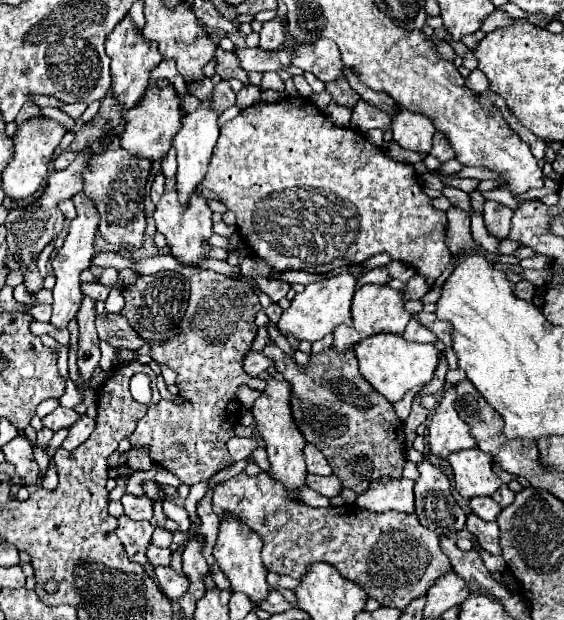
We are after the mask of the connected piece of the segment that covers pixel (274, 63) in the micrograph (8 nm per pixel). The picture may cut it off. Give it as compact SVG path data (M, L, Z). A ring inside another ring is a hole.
M234 48L240 66L246 72L268 72L268 70L282 70L286 64L292 62L292 52L278 50L278 52L266 52L260 48Z

